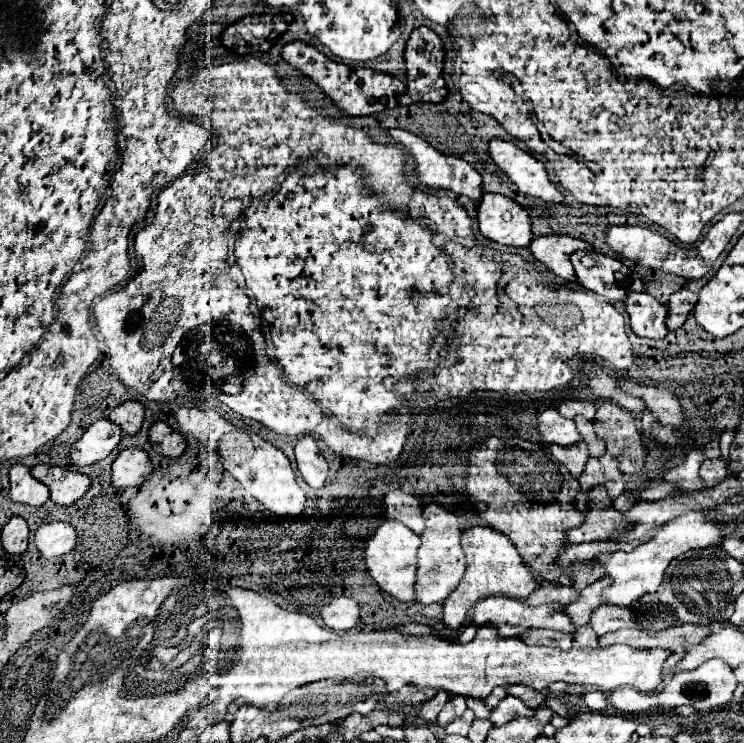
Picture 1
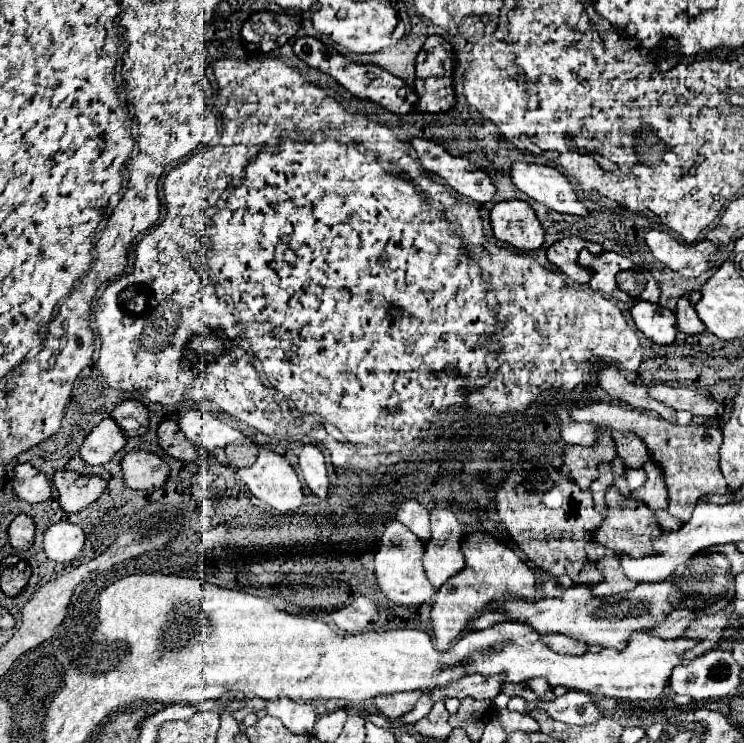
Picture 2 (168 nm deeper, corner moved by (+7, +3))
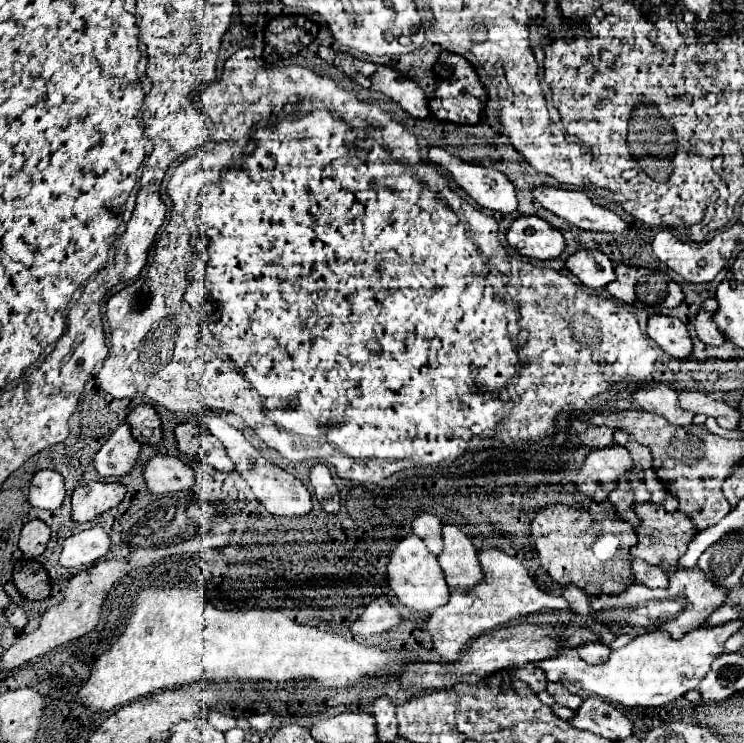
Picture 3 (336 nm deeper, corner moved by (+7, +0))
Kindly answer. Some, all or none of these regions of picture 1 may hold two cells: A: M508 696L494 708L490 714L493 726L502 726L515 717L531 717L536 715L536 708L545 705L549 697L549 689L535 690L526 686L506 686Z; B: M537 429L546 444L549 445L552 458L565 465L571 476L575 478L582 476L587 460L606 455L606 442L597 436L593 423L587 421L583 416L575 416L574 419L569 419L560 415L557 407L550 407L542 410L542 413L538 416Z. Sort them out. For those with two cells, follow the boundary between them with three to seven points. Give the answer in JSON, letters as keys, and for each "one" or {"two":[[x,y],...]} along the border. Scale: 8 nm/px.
{"A":{"two":[[508,694],[518,696],[528,706],[535,708]]},"B":{"two":[[574,419],[576,429],[581,438],[573,444],[551,443],[549,445]]}}

